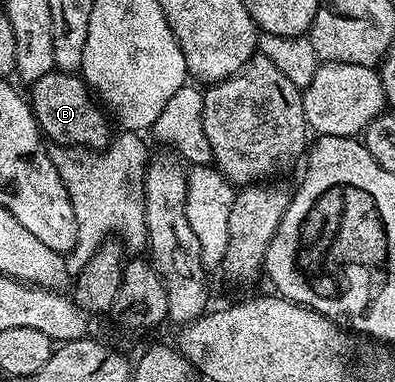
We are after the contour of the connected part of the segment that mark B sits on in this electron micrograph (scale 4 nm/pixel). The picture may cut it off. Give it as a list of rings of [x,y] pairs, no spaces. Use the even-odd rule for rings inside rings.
[[[54,68],[50,74],[39,76],[39,80],[28,87],[27,97],[41,133],[50,143],[57,142],[53,144],[58,147],[76,146],[90,150],[101,150],[109,145],[110,119],[99,105],[98,99],[85,85],[85,79],[76,73]]]

